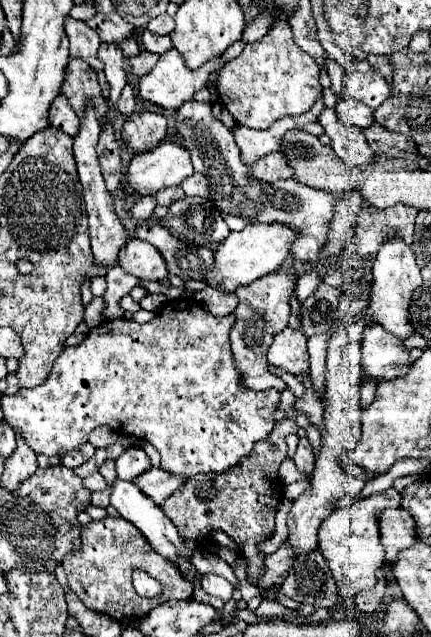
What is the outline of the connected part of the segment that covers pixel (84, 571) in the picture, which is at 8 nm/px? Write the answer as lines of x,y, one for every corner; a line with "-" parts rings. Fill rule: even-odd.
106,516
100,522
90,522
88,526
84,526
84,540
82,540
80,556
70,556
70,560
64,560
64,570
66,570
66,576
68,576
68,582
70,582
70,590
84,602
86,608
90,608
94,612
108,614
116,620
122,620
122,616
124,618
134,618
134,616
144,618
152,608
156,608
156,606
160,606
168,600
190,600
192,588
194,588
180,574
176,564
172,564
170,560
160,556
152,546
148,546
148,540
138,532
138,528
134,524
128,524
128,520
124,520
124,518
110,518
110,516
-
136,568
146,570
150,576
160,580
164,584
164,592
156,598
140,598
136,594
136,590
132,588
132,582
130,582
130,574

